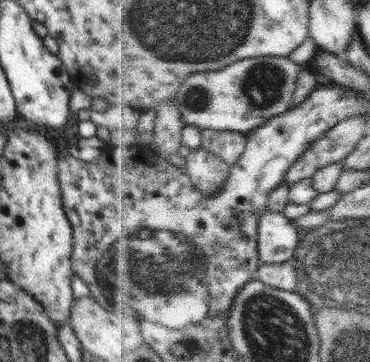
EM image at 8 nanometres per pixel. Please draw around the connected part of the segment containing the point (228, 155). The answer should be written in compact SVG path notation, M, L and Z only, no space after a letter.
M204 129L202 146L228 161L230 165L240 162L248 144L248 133L232 130L216 131L215 129Z

